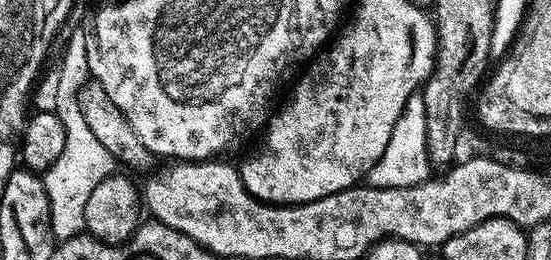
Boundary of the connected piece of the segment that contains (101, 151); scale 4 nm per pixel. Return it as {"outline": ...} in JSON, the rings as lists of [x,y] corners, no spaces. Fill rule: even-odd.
{"outline":[[[78,28],[70,32],[70,41],[62,52],[62,61],[58,64],[58,81],[54,84],[54,104],[52,110],[60,118],[64,126],[64,151],[60,158],[52,162],[52,166],[44,173],[48,206],[50,207],[50,234],[55,241],[61,242],[83,233],[86,227],[84,222],[84,206],[91,196],[92,190],[104,182],[116,168],[115,160],[96,140],[94,134],[84,122],[80,112],[78,95],[84,85],[92,80],[88,66],[87,33]]]}

